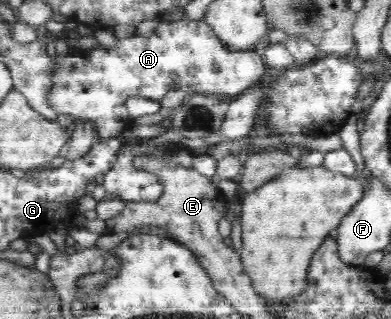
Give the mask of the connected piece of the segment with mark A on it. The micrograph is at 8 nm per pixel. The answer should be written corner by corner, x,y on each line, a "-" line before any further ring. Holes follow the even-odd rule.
161,20
156,30
149,37
126,37
110,49
95,48
87,52
57,56
52,61
49,75
52,79
52,89
48,93
48,104
56,114
64,113
78,120
90,120
95,123
98,141
108,141
112,137
119,137
126,129
134,125
125,106
129,97
145,97
148,99
162,99
170,88
182,88
189,94
224,93
224,95
238,95
254,85
262,75
269,75
263,55
256,49
232,50
214,34
205,21
166,22
-
57,63
56,73
52,73
53,64

